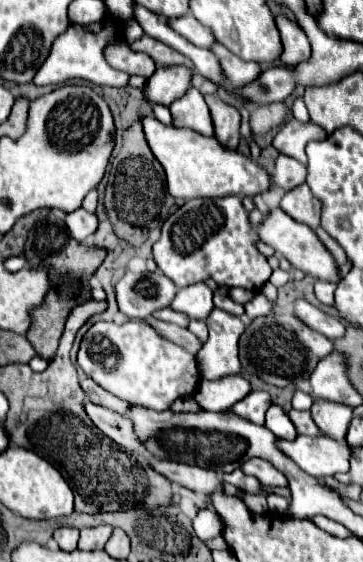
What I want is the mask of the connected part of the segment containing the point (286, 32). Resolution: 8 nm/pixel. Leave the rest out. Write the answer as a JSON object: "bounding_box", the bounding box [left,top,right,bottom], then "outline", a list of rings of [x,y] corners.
{"bounding_box":[277,16,311,66],"outline":[[[277,16],[277,28],[281,32],[281,40],[283,40],[283,48],[285,48],[281,54],[283,64],[297,66],[311,58],[311,44],[309,44],[305,32],[297,24],[293,24],[285,16]]]}

